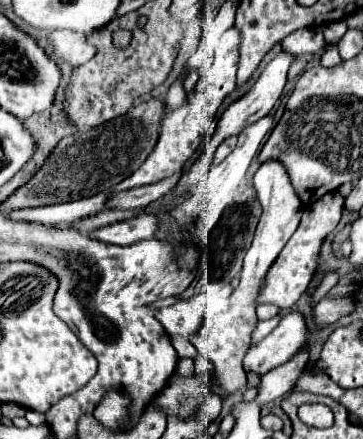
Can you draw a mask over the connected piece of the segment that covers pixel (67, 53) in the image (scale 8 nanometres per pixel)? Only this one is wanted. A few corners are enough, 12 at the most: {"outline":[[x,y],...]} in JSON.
{"outline":[[53,31],[53,57],[79,67],[95,55],[85,33]]}

